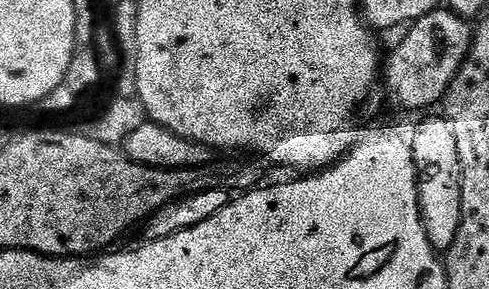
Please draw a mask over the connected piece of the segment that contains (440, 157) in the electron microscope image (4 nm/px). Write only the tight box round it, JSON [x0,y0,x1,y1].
[409,115,462,253]

